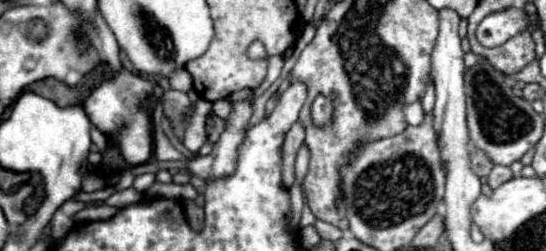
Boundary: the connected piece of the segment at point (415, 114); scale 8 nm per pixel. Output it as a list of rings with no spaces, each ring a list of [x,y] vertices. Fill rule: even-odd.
[[[414,101],[410,105],[404,105],[404,117],[410,125],[420,125],[422,123],[422,117],[424,117],[424,111],[422,111],[422,105],[420,101]]]

